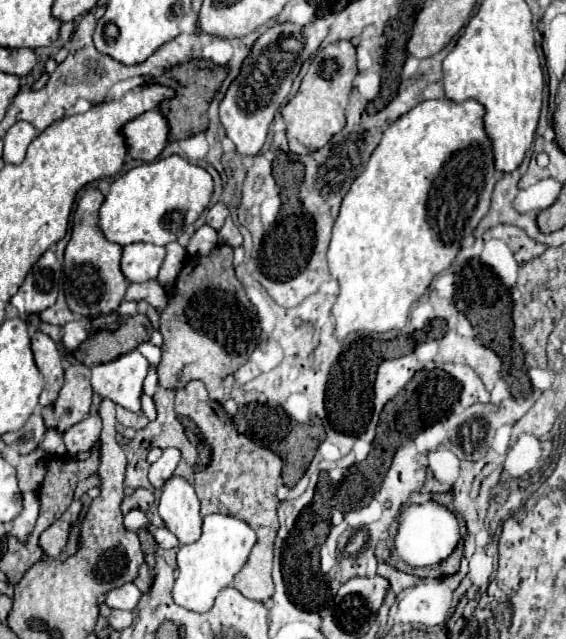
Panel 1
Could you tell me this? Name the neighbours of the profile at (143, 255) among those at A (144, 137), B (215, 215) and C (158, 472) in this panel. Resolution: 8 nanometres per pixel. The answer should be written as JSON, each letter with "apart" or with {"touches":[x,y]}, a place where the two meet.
{"A":"apart","B":"apart","C":"apart"}

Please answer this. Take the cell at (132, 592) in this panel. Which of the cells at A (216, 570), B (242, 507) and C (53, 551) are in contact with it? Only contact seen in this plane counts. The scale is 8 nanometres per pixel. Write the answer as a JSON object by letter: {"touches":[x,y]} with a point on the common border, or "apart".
{"A":"apart","B":"apart","C":"apart"}

